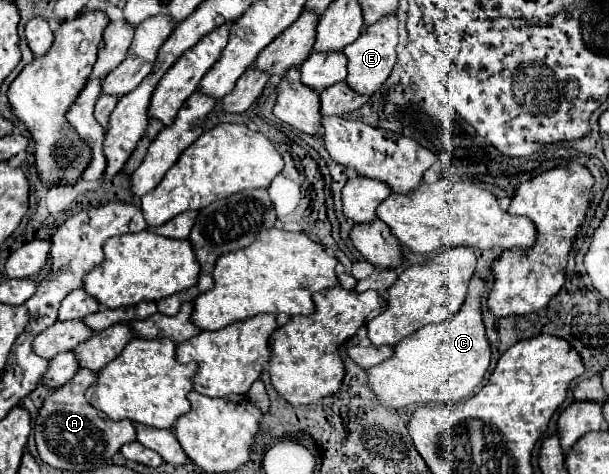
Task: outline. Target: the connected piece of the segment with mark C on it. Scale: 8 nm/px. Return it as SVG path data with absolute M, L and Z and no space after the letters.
M473 278L467 302L455 318L419 328L395 346L393 358L367 370L369 386L383 406L399 408L425 402L461 402L473 392L473 388L483 380L491 360L481 316L481 298L485 288L485 280Z

